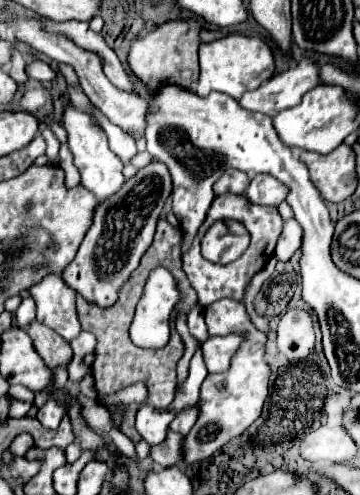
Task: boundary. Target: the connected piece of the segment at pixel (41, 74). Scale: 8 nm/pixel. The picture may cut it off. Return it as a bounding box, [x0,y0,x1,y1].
[25,61,55,81]

